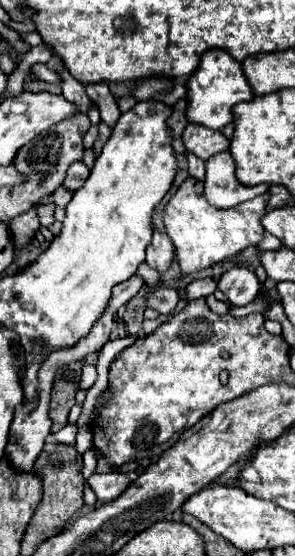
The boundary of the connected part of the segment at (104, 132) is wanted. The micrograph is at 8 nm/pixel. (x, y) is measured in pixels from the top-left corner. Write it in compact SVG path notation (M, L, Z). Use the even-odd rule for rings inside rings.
M103 122L99 124L99 136L97 136L97 140L95 140L95 146L93 146L93 150L95 150L95 154L99 156L101 154L101 148L103 148L103 144L107 142L107 138L111 136L111 128L109 126L105 126Z

